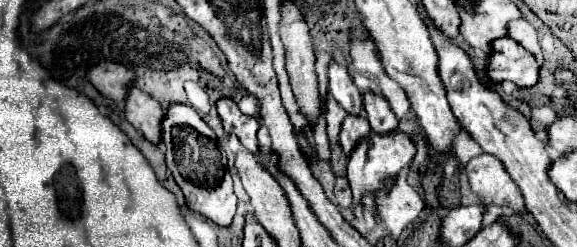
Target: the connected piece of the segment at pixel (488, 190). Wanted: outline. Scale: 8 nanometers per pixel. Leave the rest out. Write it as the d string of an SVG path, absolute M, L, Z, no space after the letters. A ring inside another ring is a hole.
M476 156L464 166L464 170L472 190L484 198L484 204L508 206L516 214L526 212L520 188L516 188L516 182L508 176L506 168L500 160L496 160L496 156Z

